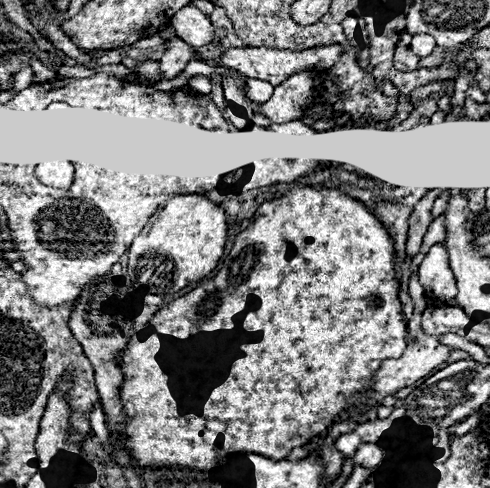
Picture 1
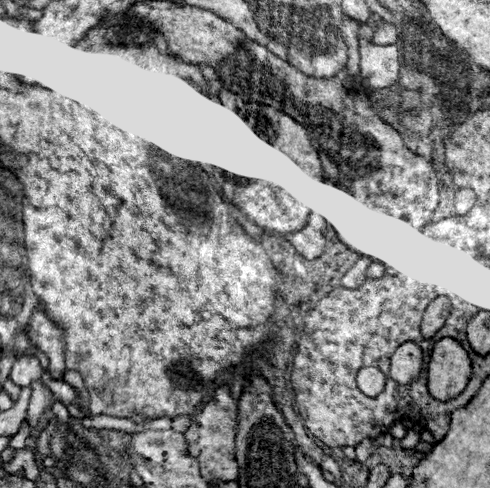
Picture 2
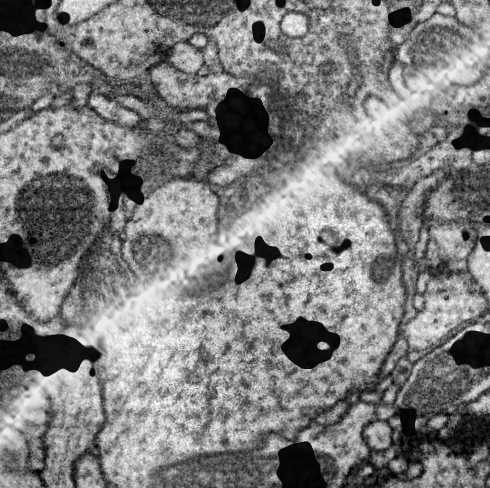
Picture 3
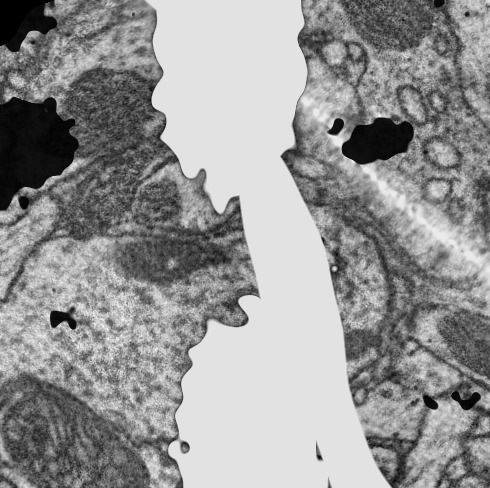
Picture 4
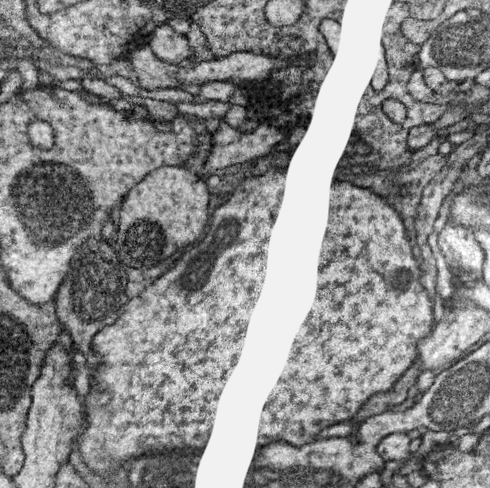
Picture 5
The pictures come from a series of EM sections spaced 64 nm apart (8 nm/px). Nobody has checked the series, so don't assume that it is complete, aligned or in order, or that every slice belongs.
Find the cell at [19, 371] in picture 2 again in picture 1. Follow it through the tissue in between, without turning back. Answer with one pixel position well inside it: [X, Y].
[370, 457]

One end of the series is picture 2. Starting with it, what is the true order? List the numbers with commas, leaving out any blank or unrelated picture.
2, 4, 3, 5, 1

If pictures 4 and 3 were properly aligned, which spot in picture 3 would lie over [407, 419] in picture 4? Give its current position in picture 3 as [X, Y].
[468, 294]

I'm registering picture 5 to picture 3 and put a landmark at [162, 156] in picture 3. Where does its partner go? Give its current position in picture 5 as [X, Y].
[148, 144]

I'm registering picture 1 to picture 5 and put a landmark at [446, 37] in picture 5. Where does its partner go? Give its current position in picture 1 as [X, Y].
[433, 1]

